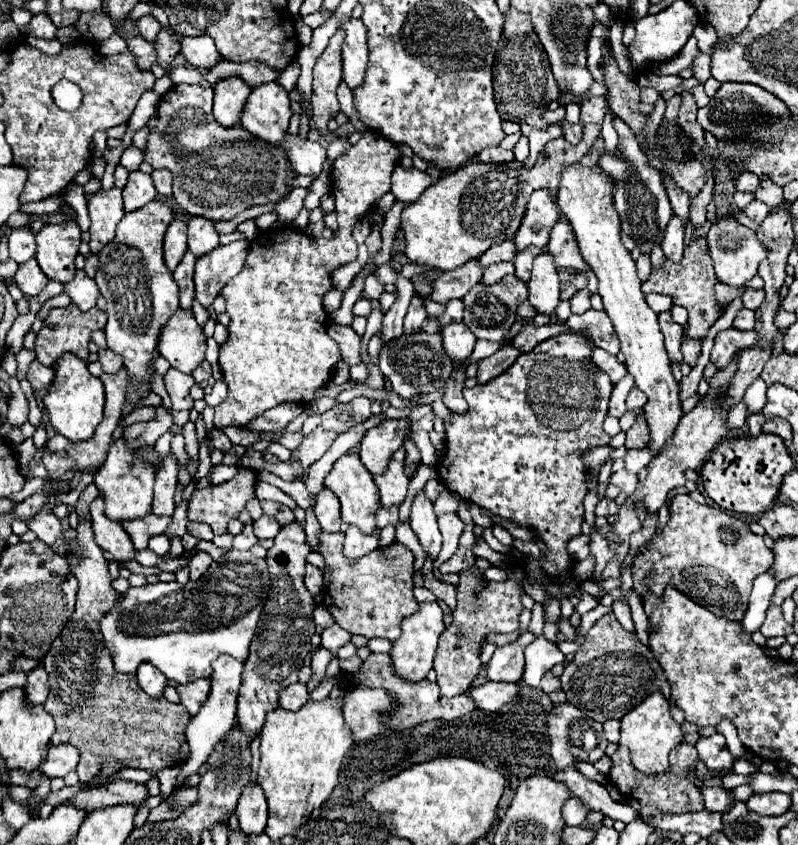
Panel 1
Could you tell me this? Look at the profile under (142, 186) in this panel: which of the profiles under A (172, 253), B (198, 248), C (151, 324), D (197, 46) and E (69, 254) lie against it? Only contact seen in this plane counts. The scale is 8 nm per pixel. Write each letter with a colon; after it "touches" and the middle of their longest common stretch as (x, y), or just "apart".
A: apart
B: apart
C: touches (140, 207)
D: apart
E: apart

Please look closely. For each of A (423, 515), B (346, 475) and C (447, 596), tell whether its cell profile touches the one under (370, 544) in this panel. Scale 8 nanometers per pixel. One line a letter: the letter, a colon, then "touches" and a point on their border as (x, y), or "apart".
A: apart
B: touches (362, 531)
C: apart

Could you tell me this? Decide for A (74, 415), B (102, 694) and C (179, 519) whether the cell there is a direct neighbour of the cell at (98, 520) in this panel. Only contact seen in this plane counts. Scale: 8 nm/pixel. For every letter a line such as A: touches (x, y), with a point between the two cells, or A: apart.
A: apart
B: touches (93, 531)
C: apart

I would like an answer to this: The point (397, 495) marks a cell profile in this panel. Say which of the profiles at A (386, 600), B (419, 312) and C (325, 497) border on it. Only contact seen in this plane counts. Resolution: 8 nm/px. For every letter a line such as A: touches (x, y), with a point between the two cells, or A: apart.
A: apart
B: apart
C: apart

